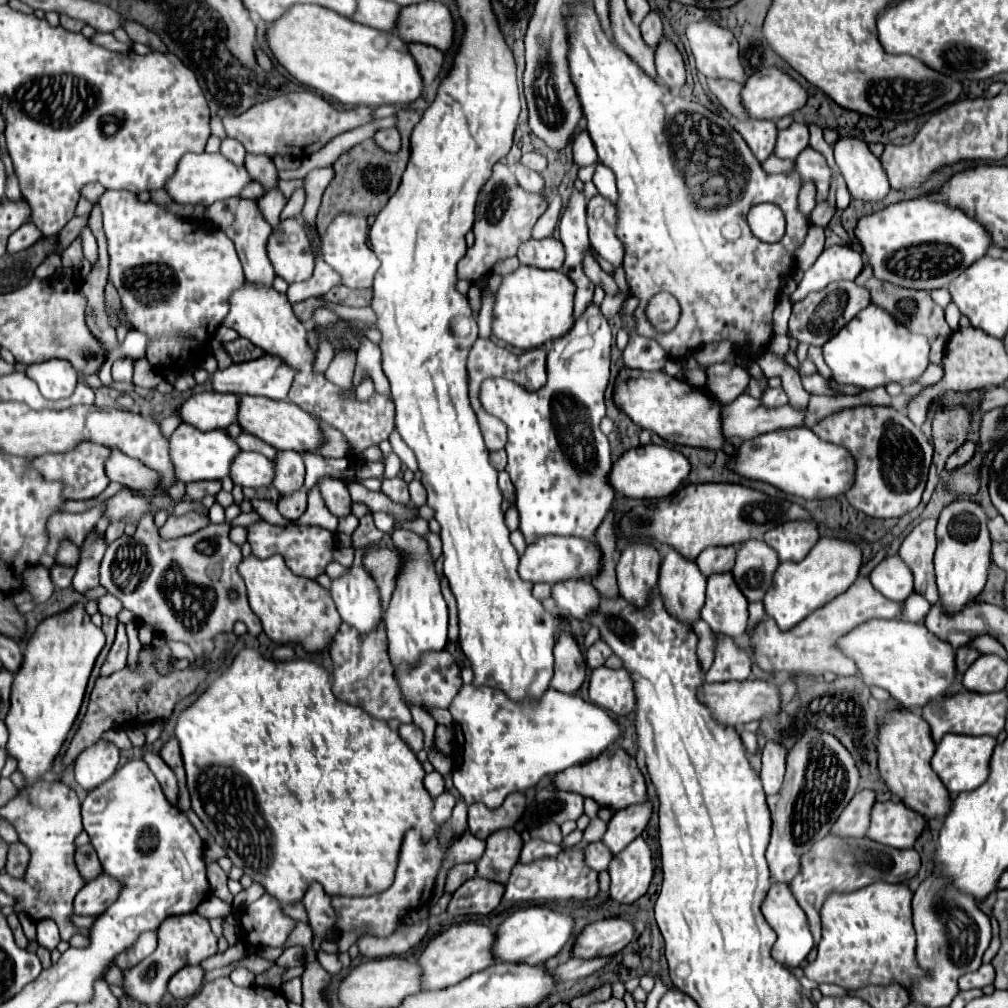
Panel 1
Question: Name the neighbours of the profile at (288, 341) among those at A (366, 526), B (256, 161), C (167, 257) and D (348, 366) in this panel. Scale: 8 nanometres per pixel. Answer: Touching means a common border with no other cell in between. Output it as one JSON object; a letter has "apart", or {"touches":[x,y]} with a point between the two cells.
{"A":"apart","B":"apart","C":{"touches":[229,302]},"D":{"touches":[333,382]}}

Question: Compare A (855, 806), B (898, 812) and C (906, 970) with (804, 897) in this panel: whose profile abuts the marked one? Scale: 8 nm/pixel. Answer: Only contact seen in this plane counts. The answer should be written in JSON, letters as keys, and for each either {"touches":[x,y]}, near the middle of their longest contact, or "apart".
{"A":{"touches":[846,838]},"B":{"touches":[887,845]},"C":{"touches":[850,891]}}

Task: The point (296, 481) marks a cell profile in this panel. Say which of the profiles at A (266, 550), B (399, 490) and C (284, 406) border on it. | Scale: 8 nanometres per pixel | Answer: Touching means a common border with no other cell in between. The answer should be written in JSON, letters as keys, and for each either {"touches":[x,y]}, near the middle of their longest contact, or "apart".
{"A":"apart","B":"apart","C":{"touches":[291,450]}}

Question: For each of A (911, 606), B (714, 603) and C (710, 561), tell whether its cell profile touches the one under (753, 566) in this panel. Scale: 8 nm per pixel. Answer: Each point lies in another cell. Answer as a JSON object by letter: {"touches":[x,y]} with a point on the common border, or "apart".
{"A":"apart","B":{"touches":[738,587]},"C":{"touches":[734,558]}}

